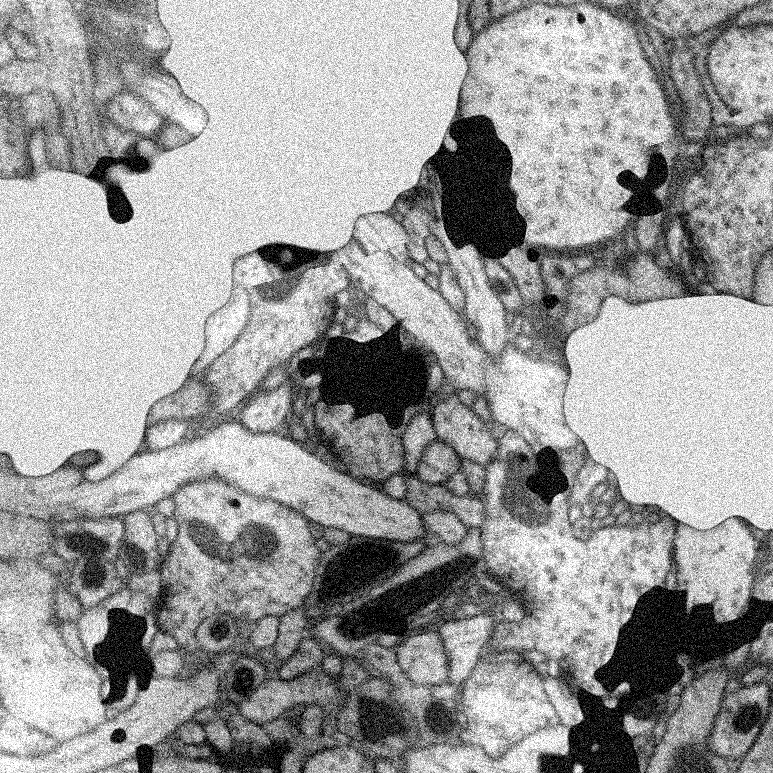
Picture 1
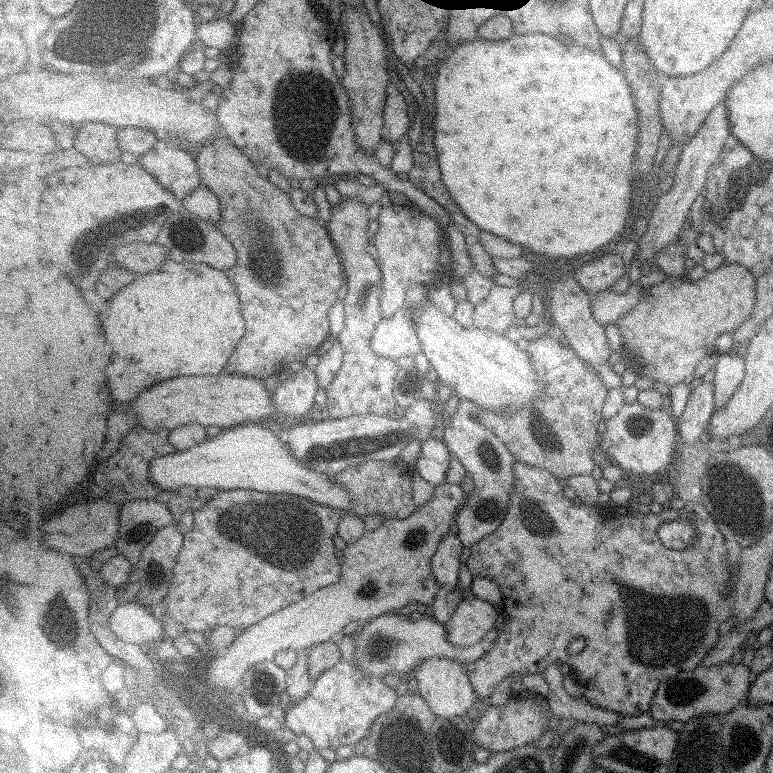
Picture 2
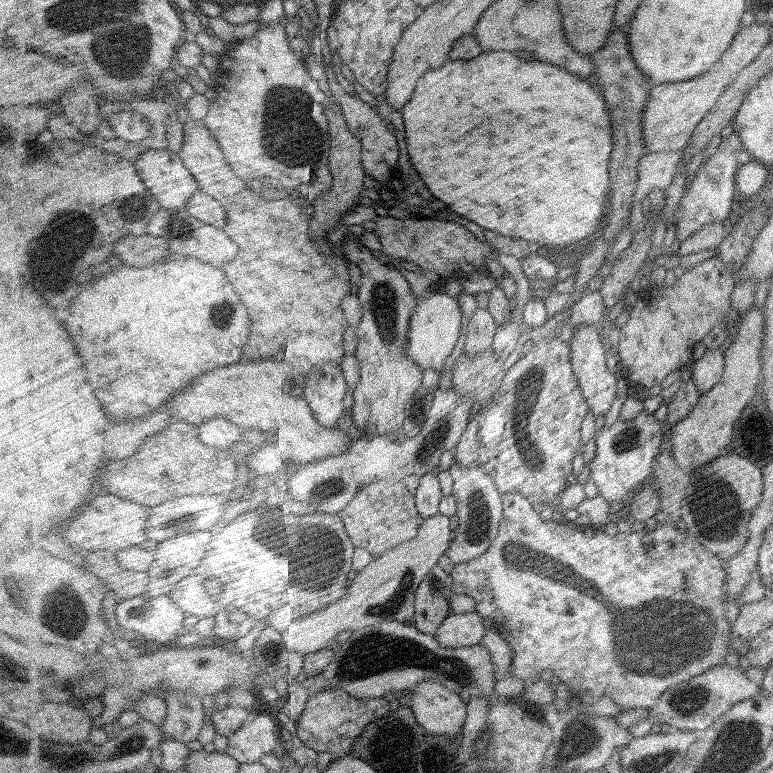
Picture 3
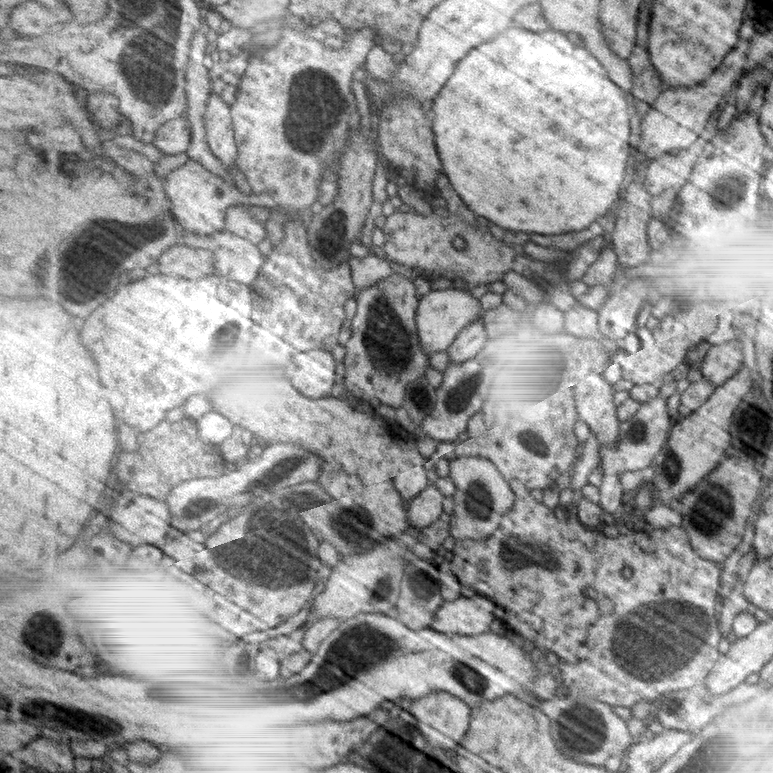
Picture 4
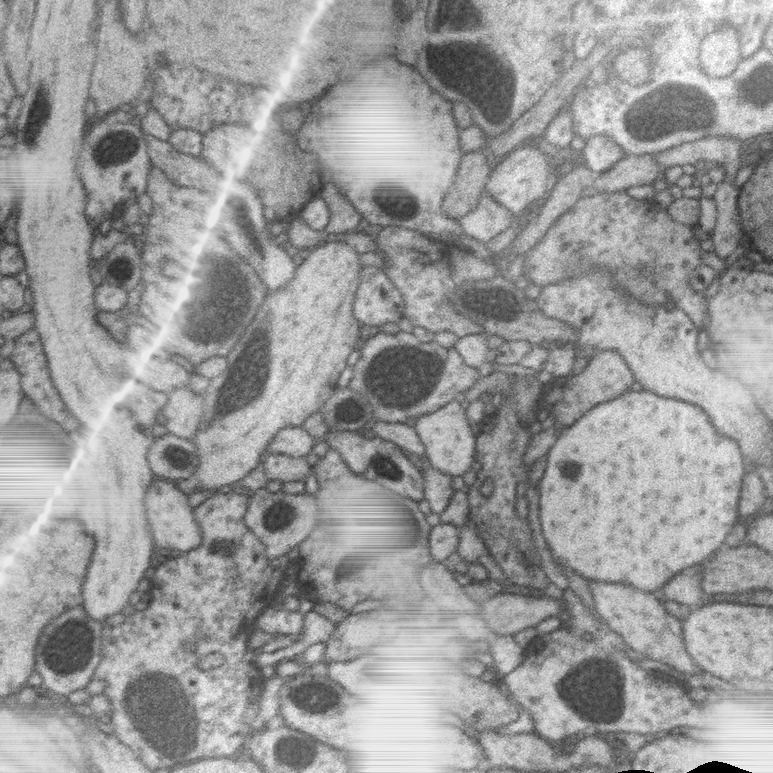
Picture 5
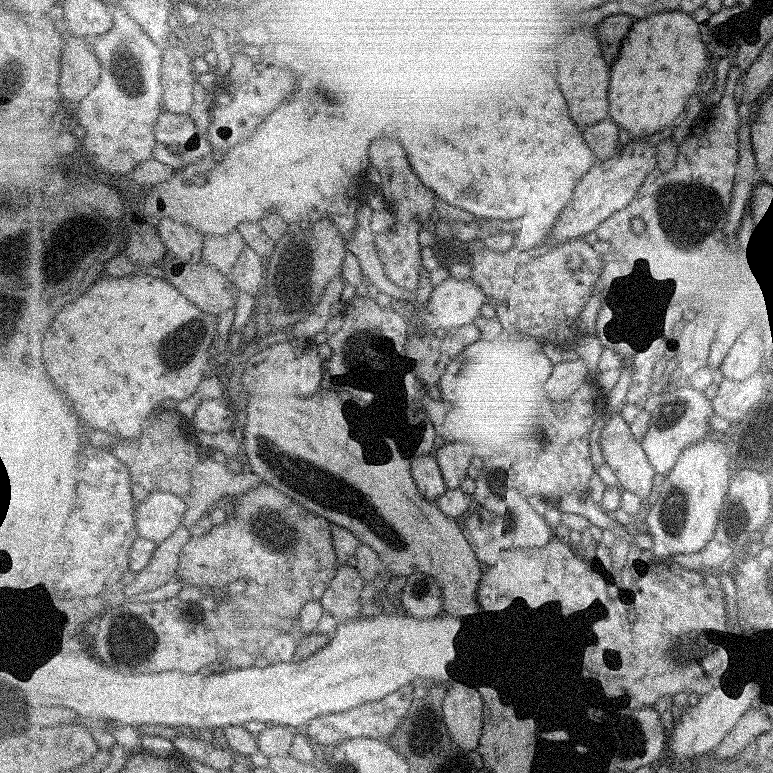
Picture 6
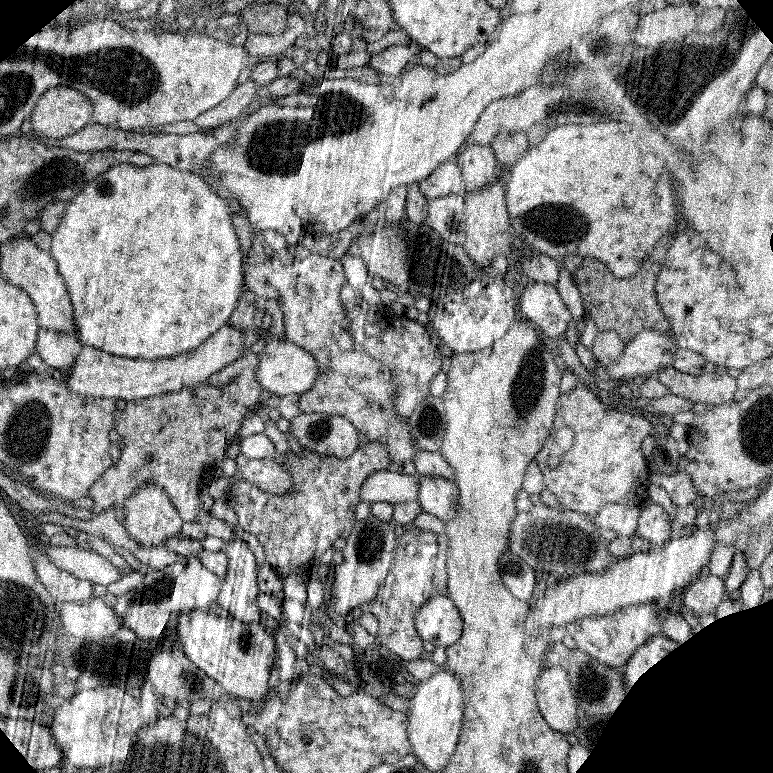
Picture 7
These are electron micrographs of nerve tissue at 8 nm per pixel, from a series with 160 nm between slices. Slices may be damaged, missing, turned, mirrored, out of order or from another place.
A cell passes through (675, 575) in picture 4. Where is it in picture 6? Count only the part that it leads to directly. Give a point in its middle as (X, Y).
(679, 643)

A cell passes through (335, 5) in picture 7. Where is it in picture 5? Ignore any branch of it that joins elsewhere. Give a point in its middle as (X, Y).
(634, 170)

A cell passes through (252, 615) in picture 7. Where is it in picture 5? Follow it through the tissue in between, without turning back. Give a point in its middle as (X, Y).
(356, 635)

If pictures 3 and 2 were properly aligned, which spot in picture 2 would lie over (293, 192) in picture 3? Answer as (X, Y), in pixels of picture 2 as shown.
(296, 199)

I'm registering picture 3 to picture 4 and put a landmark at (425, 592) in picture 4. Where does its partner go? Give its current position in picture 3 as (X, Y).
(432, 603)

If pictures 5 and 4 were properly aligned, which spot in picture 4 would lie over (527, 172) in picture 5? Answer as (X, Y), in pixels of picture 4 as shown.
(194, 214)

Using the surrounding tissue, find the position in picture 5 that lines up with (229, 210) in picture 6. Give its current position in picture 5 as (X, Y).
(526, 224)

